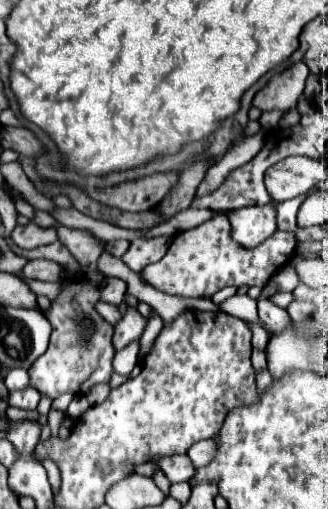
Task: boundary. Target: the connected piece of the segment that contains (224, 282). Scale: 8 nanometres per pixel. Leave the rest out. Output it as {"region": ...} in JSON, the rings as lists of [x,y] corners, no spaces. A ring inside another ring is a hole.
{"region":[[[217,214],[209,222],[197,228],[185,230],[173,238],[169,252],[155,264],[143,268],[143,280],[165,294],[185,298],[211,298],[225,286],[265,286],[269,278],[281,270],[297,250],[297,238],[293,232],[277,230],[269,240],[253,250],[239,248],[231,240],[231,226],[225,214]]]}

